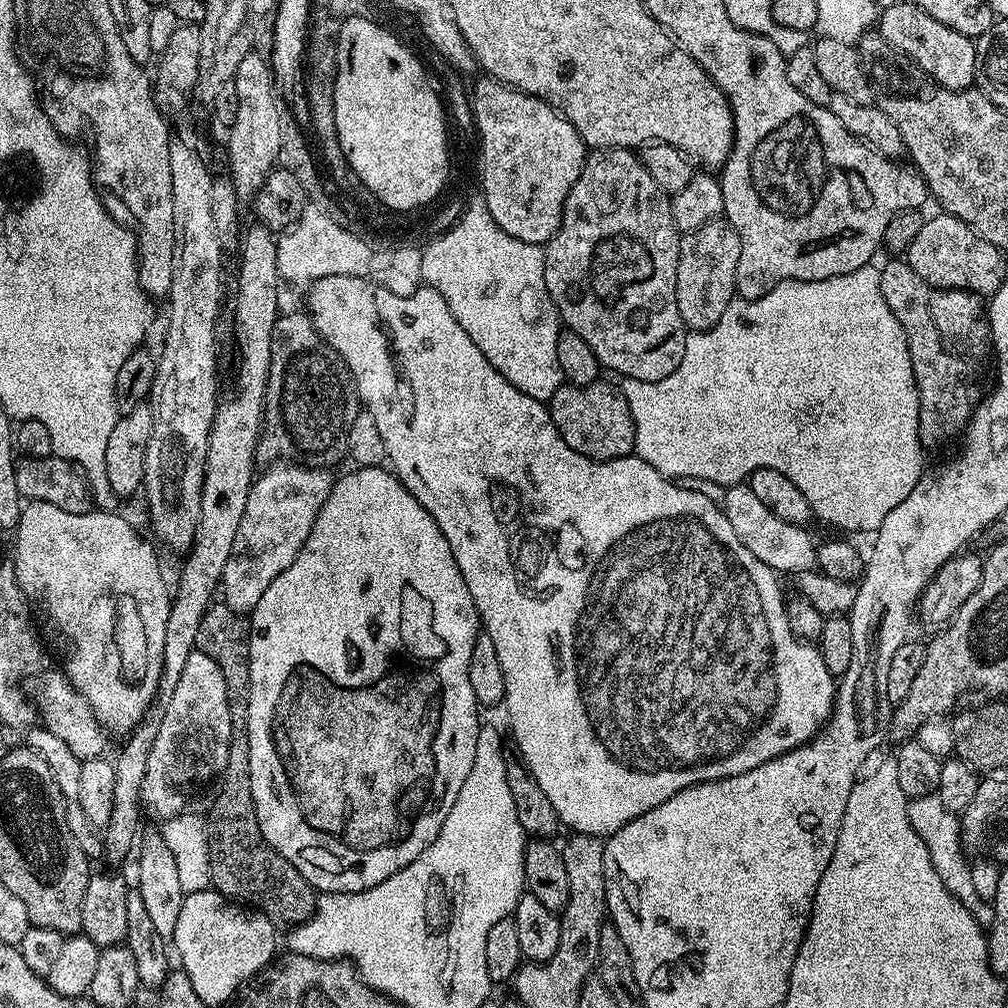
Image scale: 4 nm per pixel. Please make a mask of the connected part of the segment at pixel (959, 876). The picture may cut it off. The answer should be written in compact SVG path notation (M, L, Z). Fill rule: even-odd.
M923 796L908 801L908 817L922 842L926 842L926 850L930 850L930 858L936 867L936 873L942 878L942 886L968 908L968 913L976 919L980 927L987 930L994 922L994 910L991 903L986 902L974 890L974 878L969 857L964 857L966 845L960 835L960 816L946 810L940 796Z

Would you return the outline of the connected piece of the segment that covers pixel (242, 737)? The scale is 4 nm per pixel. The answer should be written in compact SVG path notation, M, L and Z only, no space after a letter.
M222 602L213 603L202 618L202 626L198 626L196 651L214 658L218 662L218 670L222 670L222 678L226 681L226 698L230 702L230 718L232 719L232 737L230 738L230 754L219 777L220 789L212 800L212 809L206 812L208 822L208 855L206 857L206 876L212 879L211 887L233 902L243 902L266 918L270 918L277 926L295 926L311 918L316 910L317 893L312 884L282 854L278 854L266 842L262 830L258 826L254 794L250 790L250 742L248 741L248 699L250 698L250 620L247 615L230 610Z

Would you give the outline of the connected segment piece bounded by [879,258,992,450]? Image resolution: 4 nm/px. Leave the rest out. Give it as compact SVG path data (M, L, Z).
M892 258L885 268L879 269L880 289L898 322L904 327L908 349L912 355L912 373L920 392L920 443L931 450L947 440L955 441L967 428L972 411L982 399L976 387L984 367L989 367L992 352L992 334L988 327L986 304L981 297L961 292L958 288L935 288L930 286L903 259Z

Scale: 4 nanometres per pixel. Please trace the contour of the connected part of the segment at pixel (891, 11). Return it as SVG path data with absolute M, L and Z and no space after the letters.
M897 2L894 6L883 9L878 16L878 31L893 50L908 56L912 63L918 65L937 84L949 88L951 92L962 92L973 87L976 78L976 45L973 37L958 34L958 30L950 30L950 26L942 26L942 22L930 18L930 14L926 14L914 2Z

